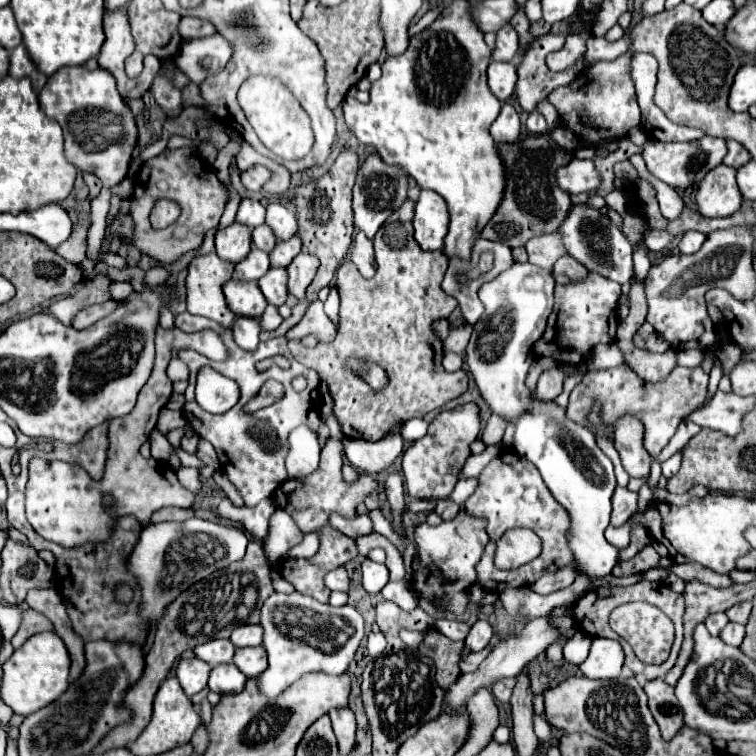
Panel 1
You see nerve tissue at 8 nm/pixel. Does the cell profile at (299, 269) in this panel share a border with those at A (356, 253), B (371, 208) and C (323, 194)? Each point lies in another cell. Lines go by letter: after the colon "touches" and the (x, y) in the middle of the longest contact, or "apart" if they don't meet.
A: apart
B: apart
C: touches (313, 277)

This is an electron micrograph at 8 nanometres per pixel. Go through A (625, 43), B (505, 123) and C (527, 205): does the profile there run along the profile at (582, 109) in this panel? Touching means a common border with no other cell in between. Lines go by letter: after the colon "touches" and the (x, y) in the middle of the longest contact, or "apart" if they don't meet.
A: touches (606, 61)
B: apart
C: touches (557, 111)

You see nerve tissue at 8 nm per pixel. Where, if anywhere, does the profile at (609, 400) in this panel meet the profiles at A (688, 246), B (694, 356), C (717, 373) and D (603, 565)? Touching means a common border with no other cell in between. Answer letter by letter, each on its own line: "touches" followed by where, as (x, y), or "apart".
A: apart
B: touches (688, 366)
C: touches (707, 386)
D: touches (578, 422)

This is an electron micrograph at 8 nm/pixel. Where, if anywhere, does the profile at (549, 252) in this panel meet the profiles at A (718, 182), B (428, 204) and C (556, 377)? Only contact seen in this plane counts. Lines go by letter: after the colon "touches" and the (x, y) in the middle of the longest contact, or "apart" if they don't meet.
A: apart
B: apart
C: apart

